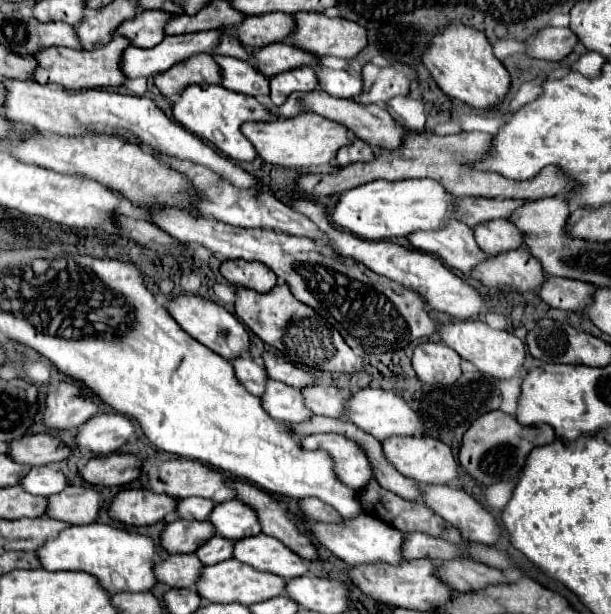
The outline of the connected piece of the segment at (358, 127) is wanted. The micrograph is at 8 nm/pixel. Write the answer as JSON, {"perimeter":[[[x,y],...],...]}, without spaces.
{"perimeter":[[[320,89],[310,91],[310,93],[292,93],[284,101],[284,105],[280,105],[280,107],[268,105],[268,111],[272,111],[272,115],[276,115],[276,117],[294,117],[300,109],[310,109],[310,111],[326,117],[326,119],[342,123],[348,131],[352,131],[360,139],[368,141],[372,147],[394,149],[402,143],[402,137],[404,137],[404,129],[400,125],[396,125],[396,121],[390,117],[390,113],[384,107],[380,107],[380,105],[358,105],[354,99],[332,97],[332,95],[328,95],[326,91],[320,91]]]}

